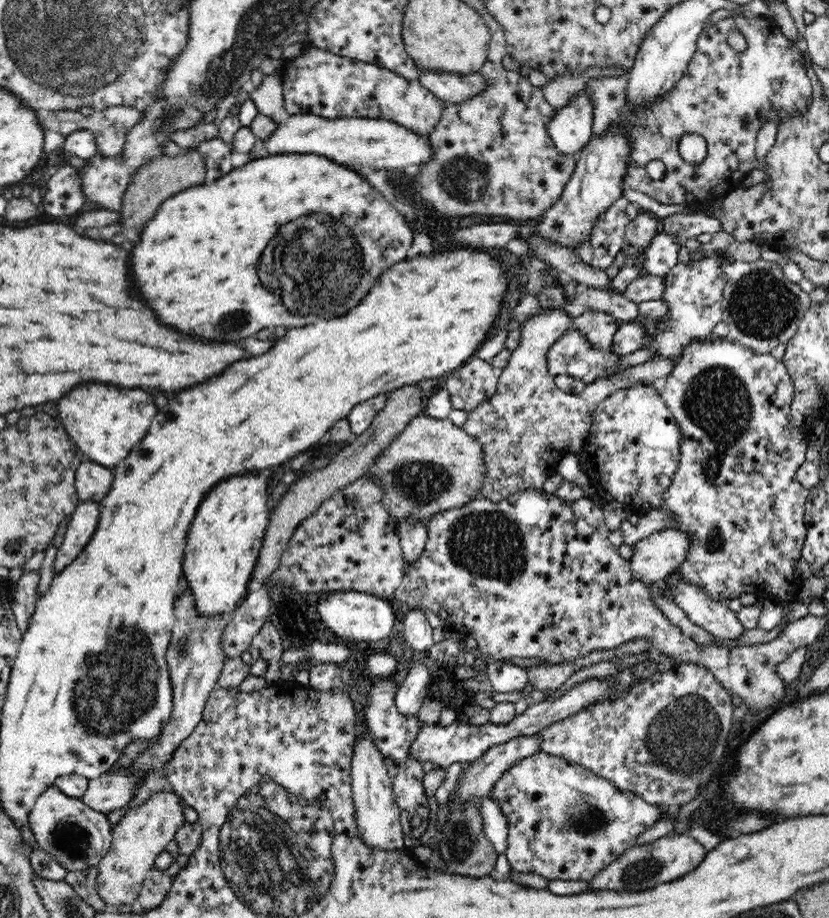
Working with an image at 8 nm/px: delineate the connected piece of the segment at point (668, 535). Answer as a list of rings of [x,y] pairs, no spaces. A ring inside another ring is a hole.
[[[677,529],[662,530],[662,532],[656,532],[648,537],[641,538],[633,546],[633,554],[629,558],[633,576],[651,588],[657,588],[672,572],[675,572],[681,562],[685,561],[688,547],[688,535]]]

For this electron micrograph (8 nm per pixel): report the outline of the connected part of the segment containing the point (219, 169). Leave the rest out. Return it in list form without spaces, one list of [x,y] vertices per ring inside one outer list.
[[[220,137],[202,141],[196,149],[206,163],[206,184],[212,184],[233,169],[231,146]]]

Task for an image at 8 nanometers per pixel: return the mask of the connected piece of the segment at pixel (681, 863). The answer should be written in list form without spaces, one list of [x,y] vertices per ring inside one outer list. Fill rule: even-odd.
[[[689,832],[681,835],[664,836],[645,844],[633,846],[618,856],[612,864],[596,874],[589,882],[586,891],[649,891],[658,885],[683,878],[693,872],[704,860],[708,851]]]

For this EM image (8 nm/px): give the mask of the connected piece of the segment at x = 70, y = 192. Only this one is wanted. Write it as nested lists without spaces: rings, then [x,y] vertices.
[[[76,161],[57,168],[47,183],[48,190],[39,208],[48,216],[67,219],[84,206],[86,200],[81,193],[81,178],[76,169]]]

